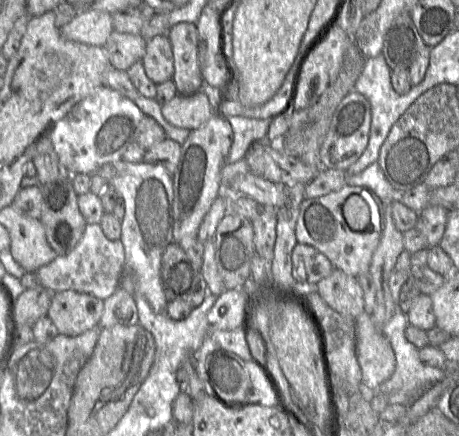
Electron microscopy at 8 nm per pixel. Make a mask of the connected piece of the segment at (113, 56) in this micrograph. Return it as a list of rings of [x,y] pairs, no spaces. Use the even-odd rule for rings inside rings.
[[[116,32],[109,35],[104,48],[110,65],[115,69],[127,71],[136,61],[142,60],[146,52],[147,40],[140,34]]]

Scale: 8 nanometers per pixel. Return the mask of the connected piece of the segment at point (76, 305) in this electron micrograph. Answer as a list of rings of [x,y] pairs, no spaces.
[[[64,290],[52,293],[47,316],[59,334],[78,336],[96,328],[103,311],[103,300],[88,293]]]

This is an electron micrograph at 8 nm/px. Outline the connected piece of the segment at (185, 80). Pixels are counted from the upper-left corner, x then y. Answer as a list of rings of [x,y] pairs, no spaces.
[[[180,22],[166,34],[170,40],[174,74],[178,94],[192,95],[201,90],[204,81],[198,62],[198,31],[195,23]]]

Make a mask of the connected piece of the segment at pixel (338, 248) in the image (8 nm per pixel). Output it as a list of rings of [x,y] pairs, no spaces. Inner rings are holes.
[[[345,184],[338,191],[317,198],[305,198],[302,201],[295,235],[298,243],[310,245],[324,254],[334,268],[358,277],[369,271],[372,256],[380,242],[384,226],[385,210],[378,196],[365,187]],[[351,195],[361,196],[370,207],[371,223],[364,231],[353,231],[343,218],[342,206]]]

